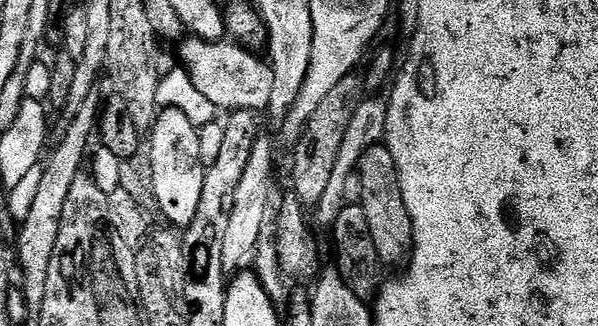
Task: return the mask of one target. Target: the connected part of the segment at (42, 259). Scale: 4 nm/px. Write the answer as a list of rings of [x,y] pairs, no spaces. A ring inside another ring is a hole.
[[[90,95],[84,102],[84,106],[77,108],[74,114],[74,121],[70,124],[70,129],[66,132],[66,137],[63,138],[59,144],[58,149],[45,161],[44,176],[40,181],[38,191],[36,191],[35,201],[32,202],[31,210],[27,213],[25,219],[21,221],[22,237],[18,240],[18,246],[16,242],[16,260],[20,265],[20,274],[22,270],[22,280],[24,285],[24,291],[27,301],[38,302],[45,301],[46,298],[46,284],[52,279],[52,261],[56,256],[56,249],[58,247],[58,241],[60,239],[60,220],[57,220],[57,216],[61,214],[66,208],[66,199],[72,196],[72,189],[75,187],[76,181],[79,179],[80,173],[78,171],[82,168],[82,159],[86,156],[86,147],[90,144],[90,131],[95,131],[96,125],[100,119],[100,100],[98,102],[97,95]]]

